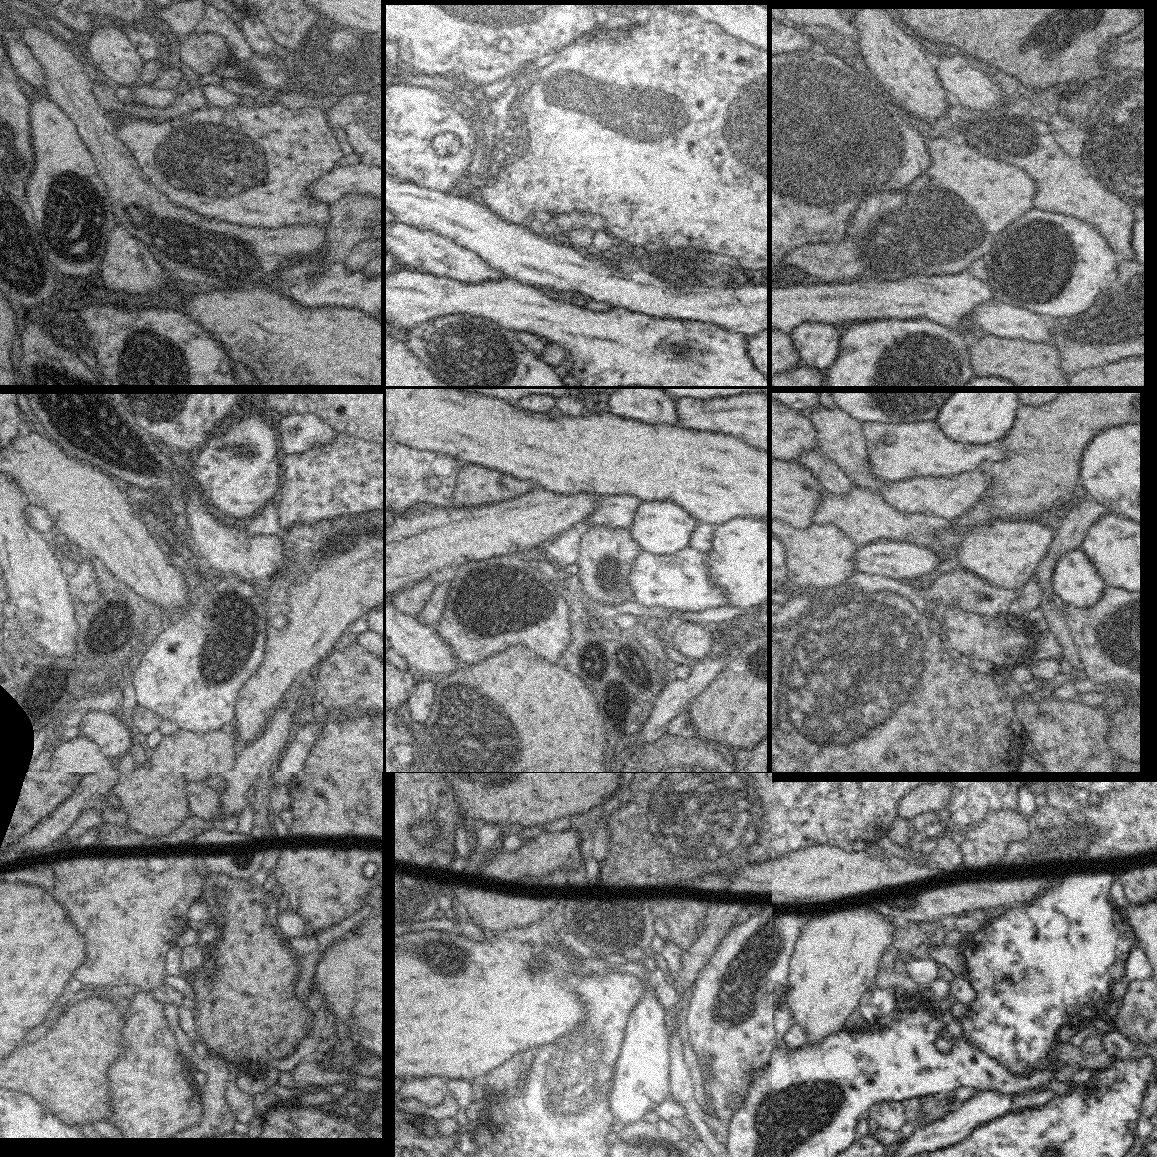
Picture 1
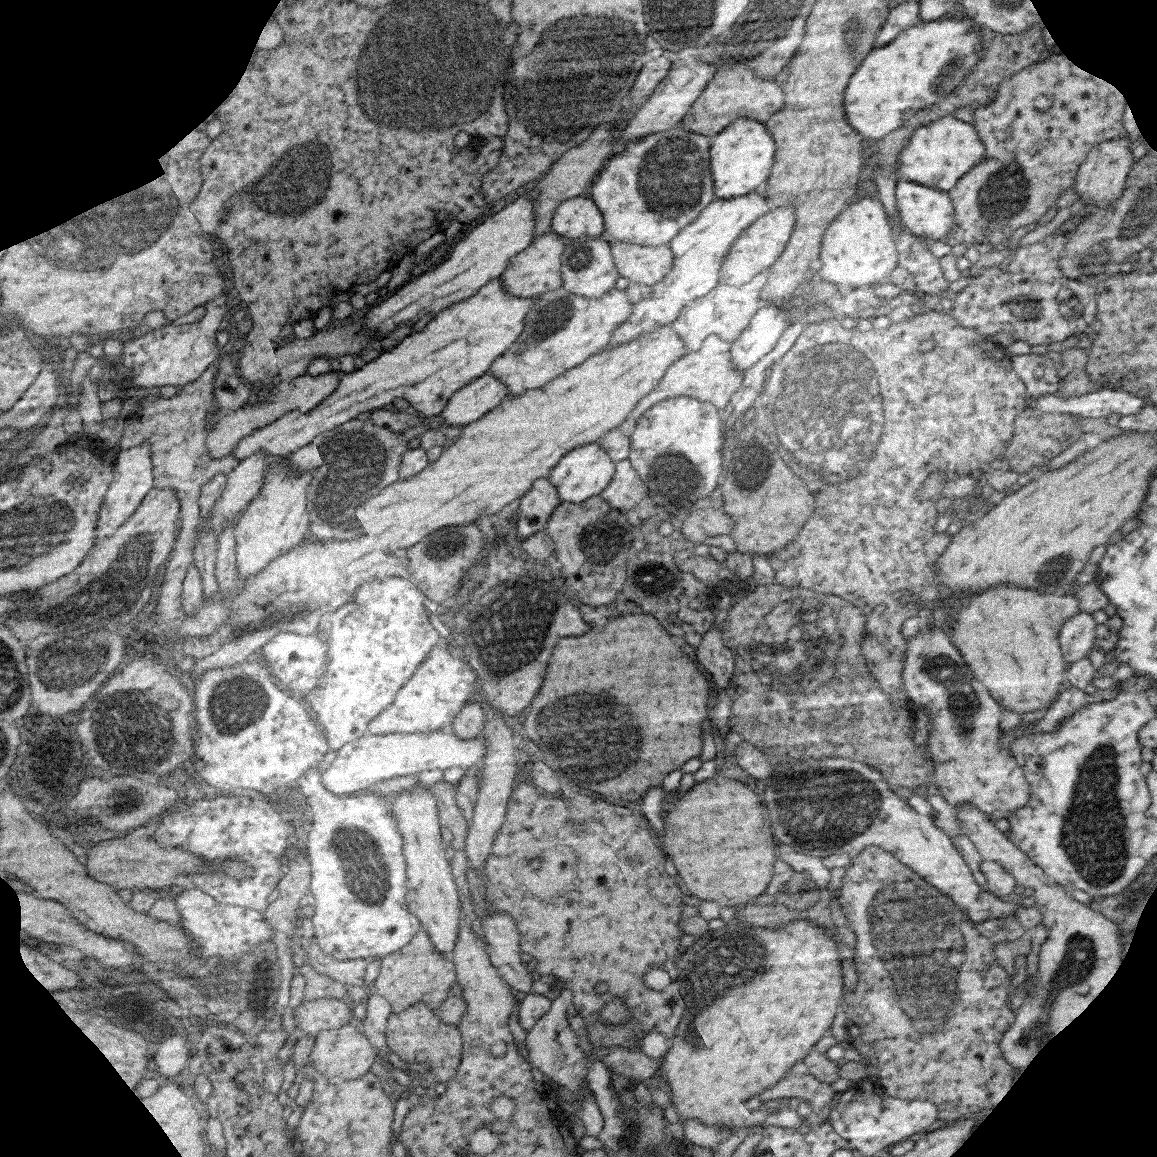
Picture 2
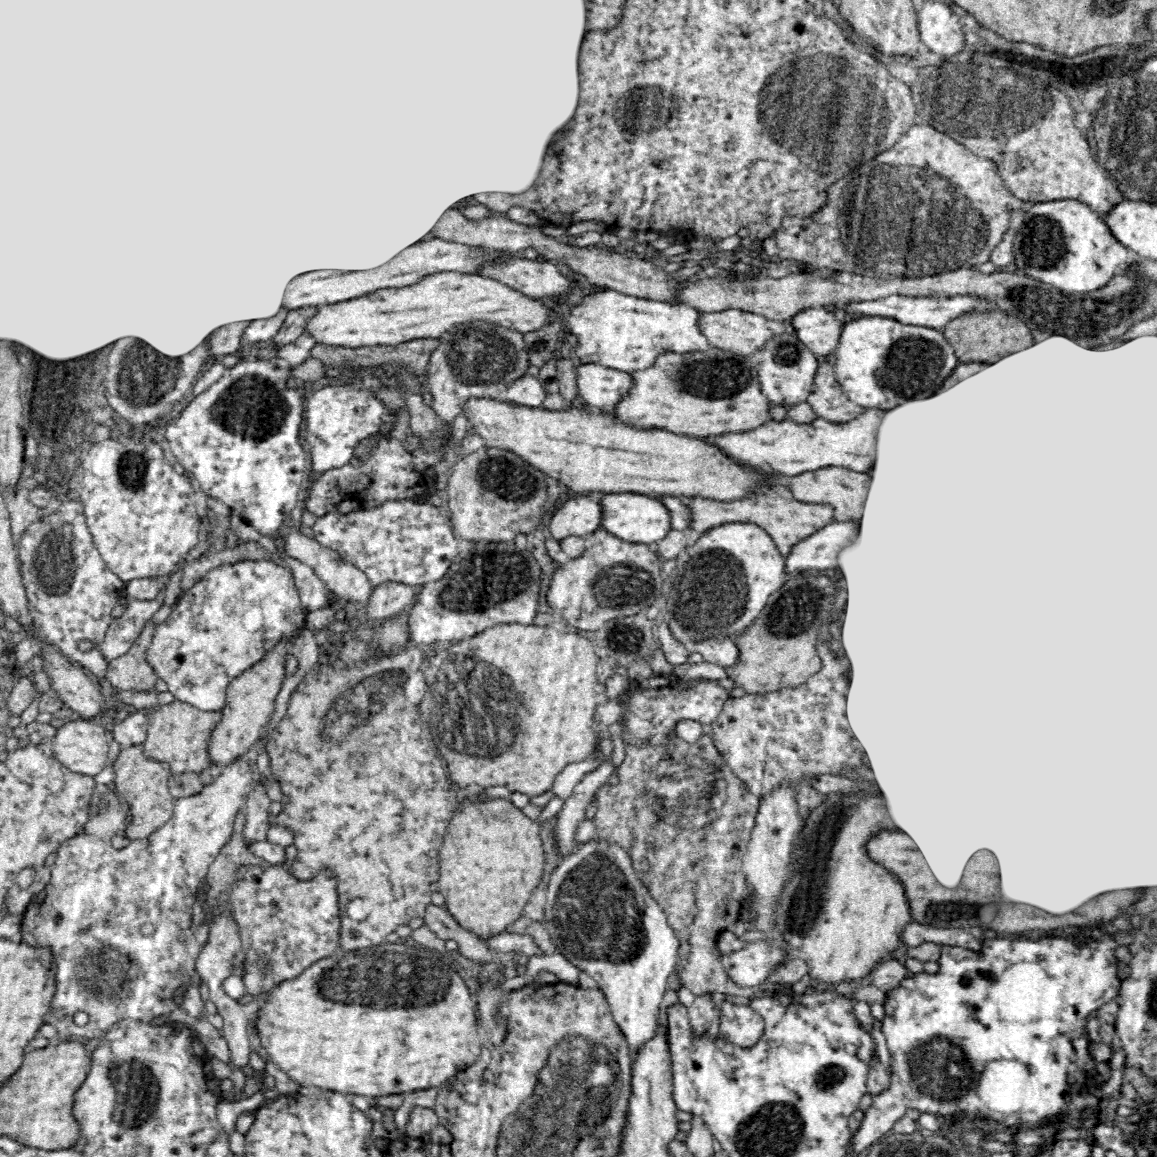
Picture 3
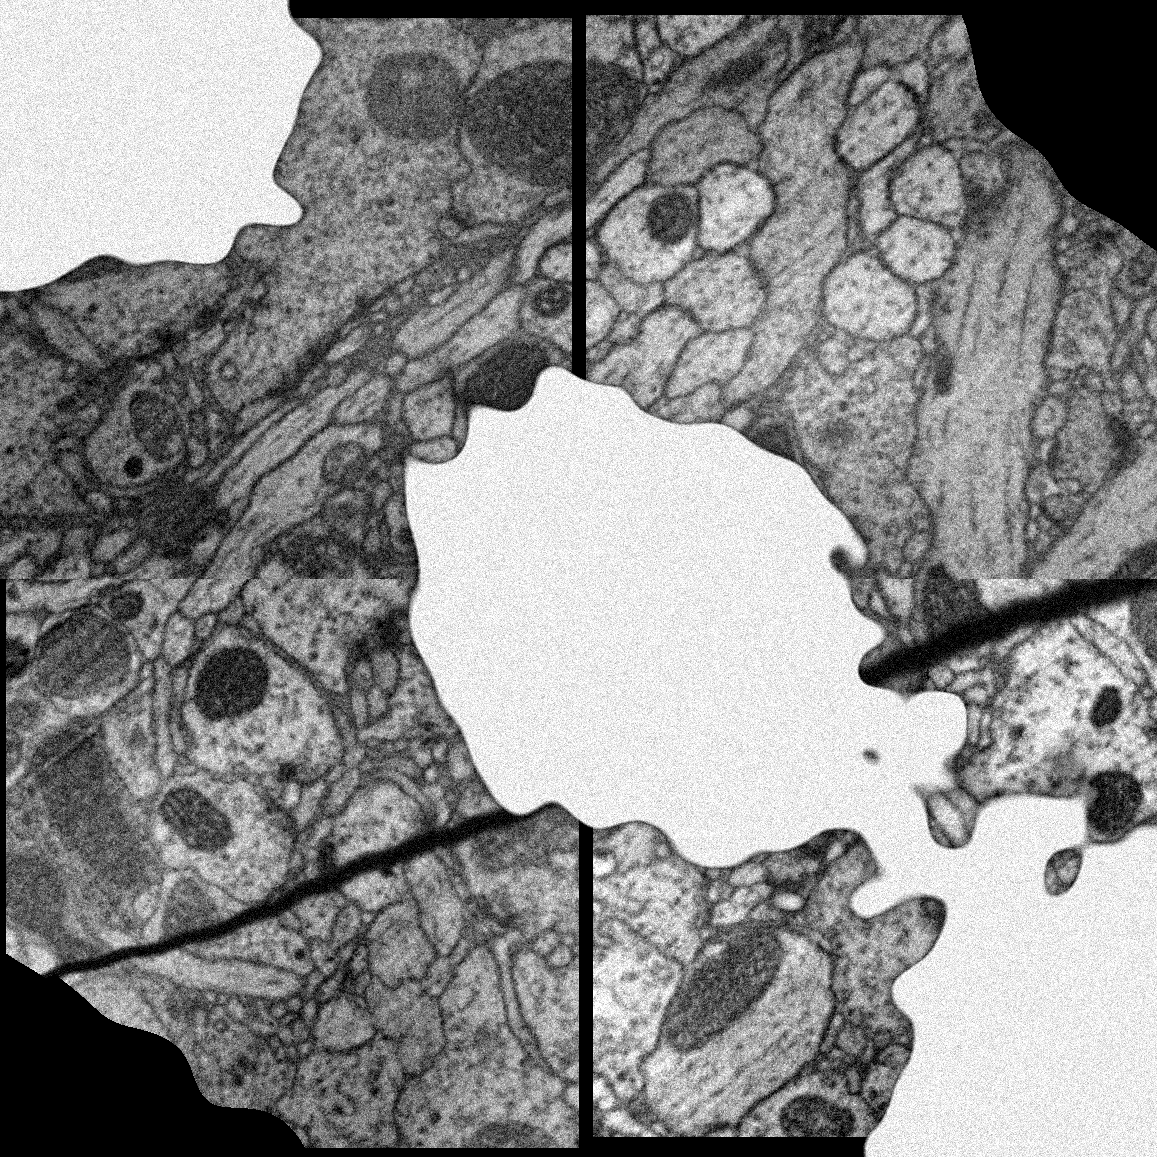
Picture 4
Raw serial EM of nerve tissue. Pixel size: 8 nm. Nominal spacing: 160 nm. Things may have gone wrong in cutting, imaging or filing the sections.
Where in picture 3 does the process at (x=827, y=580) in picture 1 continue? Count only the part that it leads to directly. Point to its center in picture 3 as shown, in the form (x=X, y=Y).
(x=787, y=522)

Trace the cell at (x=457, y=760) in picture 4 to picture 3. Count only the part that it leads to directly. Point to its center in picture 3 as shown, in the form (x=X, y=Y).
(x=385, y=602)

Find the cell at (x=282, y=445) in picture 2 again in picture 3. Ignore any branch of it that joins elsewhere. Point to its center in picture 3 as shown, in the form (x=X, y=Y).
(x=539, y=278)

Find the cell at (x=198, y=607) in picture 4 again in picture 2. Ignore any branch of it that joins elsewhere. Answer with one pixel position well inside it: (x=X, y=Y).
(x=278, y=520)

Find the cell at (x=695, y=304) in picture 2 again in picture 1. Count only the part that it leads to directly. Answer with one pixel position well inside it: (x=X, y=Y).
(x=861, y=514)

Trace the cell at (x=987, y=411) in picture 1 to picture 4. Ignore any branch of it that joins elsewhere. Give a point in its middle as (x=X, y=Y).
(x=735, y=204)

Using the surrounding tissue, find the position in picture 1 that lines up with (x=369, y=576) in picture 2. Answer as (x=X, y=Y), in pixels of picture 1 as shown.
(x=427, y=427)

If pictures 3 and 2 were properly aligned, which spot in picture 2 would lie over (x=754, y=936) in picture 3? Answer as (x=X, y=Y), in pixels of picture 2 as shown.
(x=945, y=705)

